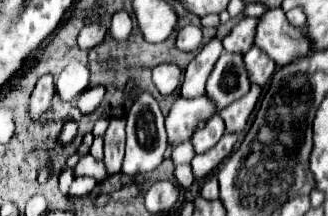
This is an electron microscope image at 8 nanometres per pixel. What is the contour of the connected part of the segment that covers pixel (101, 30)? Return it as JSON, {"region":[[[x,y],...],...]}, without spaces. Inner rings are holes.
{"region":[[[91,23],[85,25],[85,27],[79,31],[77,44],[81,49],[93,49],[93,47],[97,47],[97,45],[103,43],[103,39],[105,39],[107,33],[108,28],[103,24]]]}

